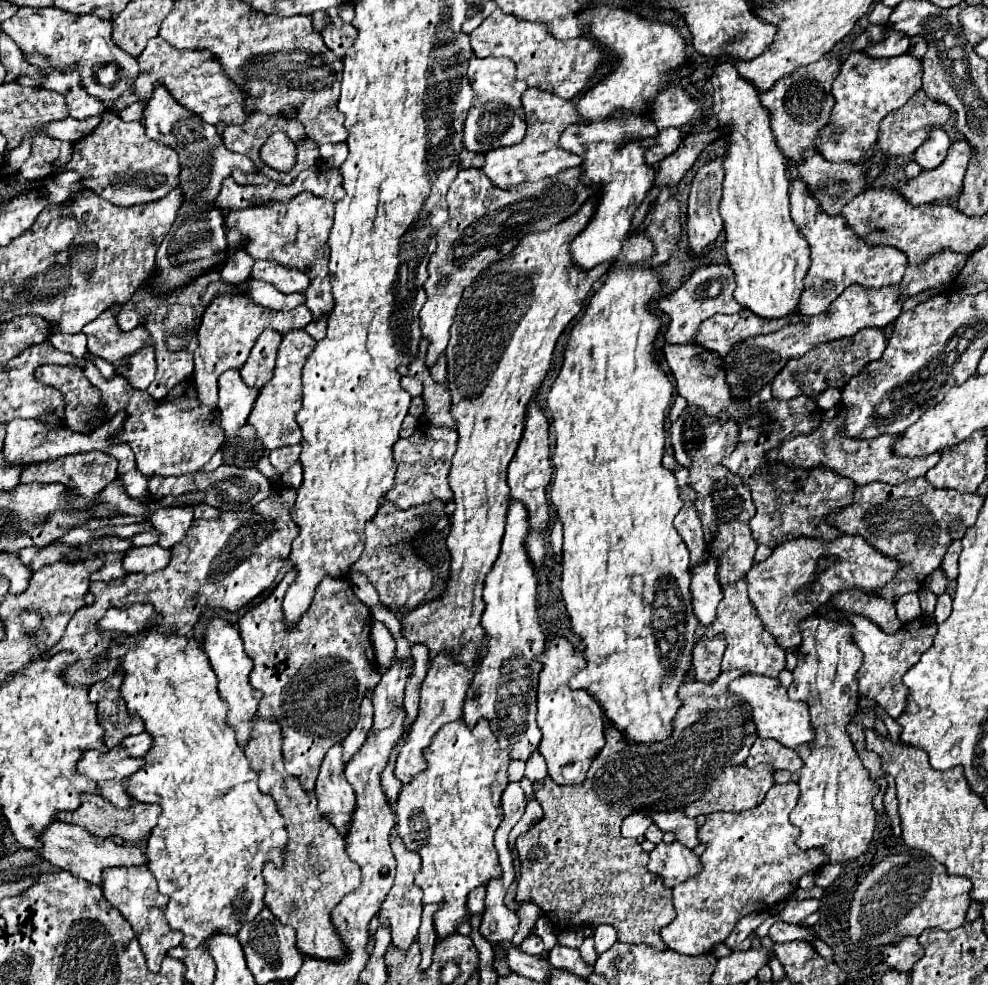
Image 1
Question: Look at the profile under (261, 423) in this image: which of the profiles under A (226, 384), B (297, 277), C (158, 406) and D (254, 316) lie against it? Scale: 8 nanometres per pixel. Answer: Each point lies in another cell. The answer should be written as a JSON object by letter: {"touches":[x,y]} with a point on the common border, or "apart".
{"A":{"touches":[253,405]},"B":"apart","C":"apart","D":{"touches":[292,329]}}

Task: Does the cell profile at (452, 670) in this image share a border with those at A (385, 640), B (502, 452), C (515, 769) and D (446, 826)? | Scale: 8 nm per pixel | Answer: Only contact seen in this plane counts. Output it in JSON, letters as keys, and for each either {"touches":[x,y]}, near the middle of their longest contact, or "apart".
{"A":"apart","B":{"touches":[453,659]},"C":"apart","D":{"touches":[427,747]}}

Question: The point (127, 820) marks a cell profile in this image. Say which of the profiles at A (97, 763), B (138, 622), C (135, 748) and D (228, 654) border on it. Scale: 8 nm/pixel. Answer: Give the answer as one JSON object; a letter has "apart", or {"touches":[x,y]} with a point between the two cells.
{"A":{"touches":[115,805]},"B":{"touches":[157,820]},"C":"apart","D":"apart"}

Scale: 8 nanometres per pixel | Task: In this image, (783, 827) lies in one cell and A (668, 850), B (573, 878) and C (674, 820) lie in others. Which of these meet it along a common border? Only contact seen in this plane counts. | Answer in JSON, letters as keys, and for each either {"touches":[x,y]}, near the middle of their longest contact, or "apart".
{"A":{"touches":[693,876]},"B":{"touches":[670,921]},"C":{"touches":[698,837]}}

